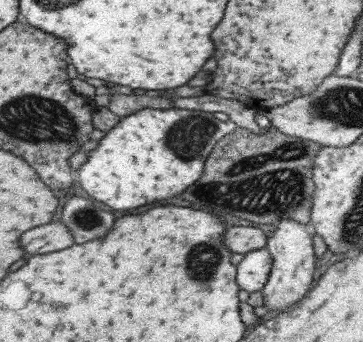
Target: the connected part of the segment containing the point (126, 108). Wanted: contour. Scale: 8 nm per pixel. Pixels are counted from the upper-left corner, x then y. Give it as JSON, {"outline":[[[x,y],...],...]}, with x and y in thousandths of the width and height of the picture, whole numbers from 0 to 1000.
{"outline":[[[306,275],[295,284],[298,307],[292,310],[311,336],[325,336],[331,345],[377,325],[380,319],[416,316],[416,319],[466,319],[477,313],[474,284],[427,281],[408,284],[397,275],[342,278],[342,275]]]}

